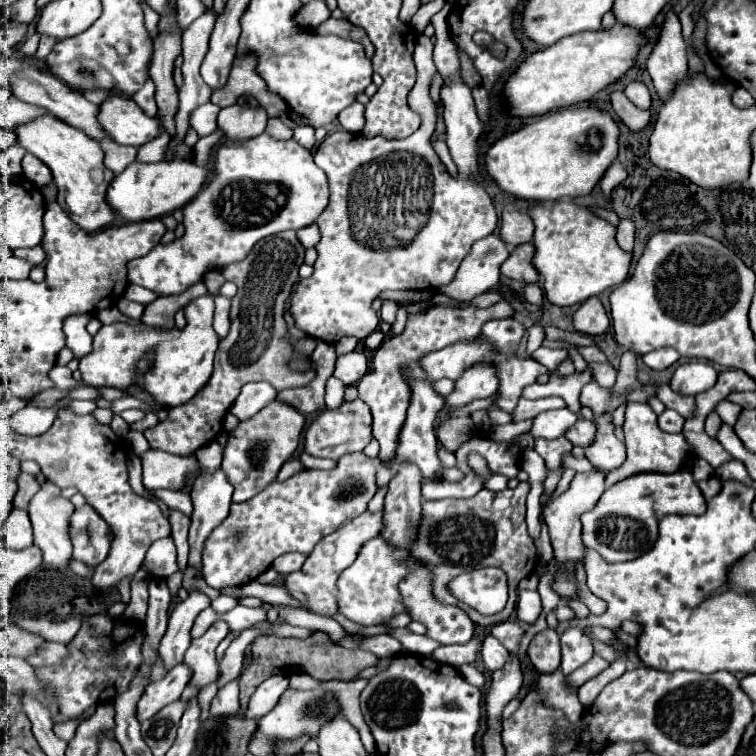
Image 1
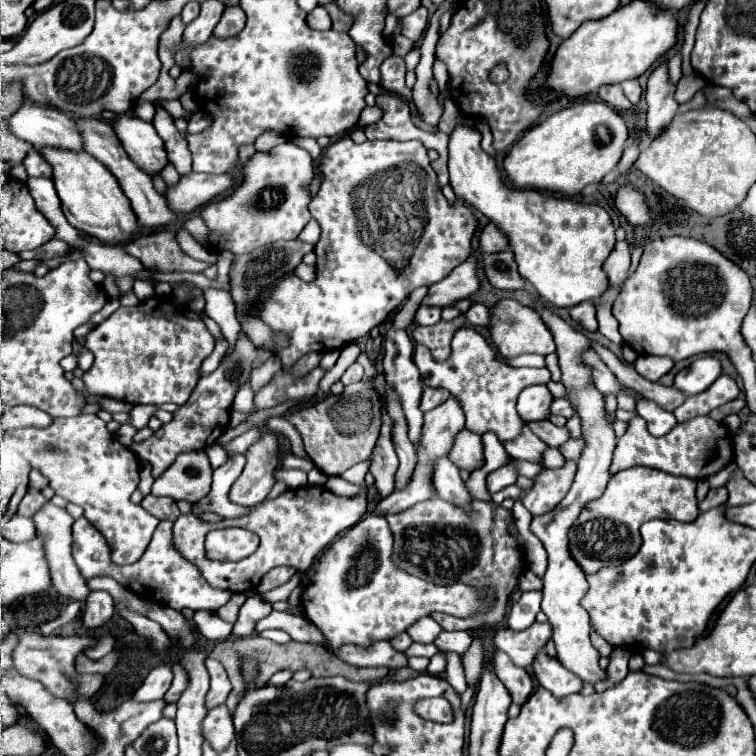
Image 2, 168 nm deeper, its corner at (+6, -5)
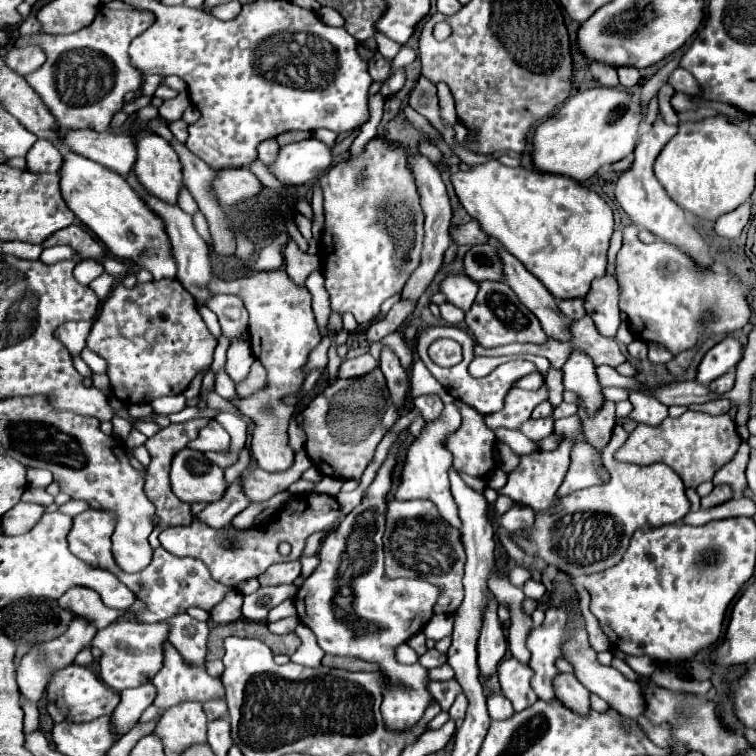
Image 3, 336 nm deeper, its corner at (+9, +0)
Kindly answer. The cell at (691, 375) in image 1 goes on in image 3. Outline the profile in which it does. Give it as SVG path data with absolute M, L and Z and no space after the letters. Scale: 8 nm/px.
M726 337L718 345L714 345L702 359L698 367L696 381L702 385L712 383L720 375L728 373L730 369L736 367L736 363L742 359L742 343L736 337Z

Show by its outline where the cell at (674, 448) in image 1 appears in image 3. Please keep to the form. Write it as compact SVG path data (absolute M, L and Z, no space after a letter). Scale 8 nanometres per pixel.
M686 411L676 419L666 417L660 425L638 425L622 449L616 453L616 457L624 463L634 465L666 463L682 477L684 487L696 489L700 483L712 481L714 473L736 455L740 443L742 439L736 431L736 423L728 415L714 417L708 413Z

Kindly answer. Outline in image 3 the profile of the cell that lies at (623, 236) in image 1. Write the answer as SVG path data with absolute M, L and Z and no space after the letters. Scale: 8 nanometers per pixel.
M604 275L594 281L590 293L586 295L584 309L594 319L598 333L606 339L616 339L616 331L620 327L620 309L618 309L620 289L616 277Z

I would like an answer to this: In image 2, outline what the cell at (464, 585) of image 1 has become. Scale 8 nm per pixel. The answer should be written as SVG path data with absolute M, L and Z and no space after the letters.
M367 514L345 536L337 538L321 556L321 566L313 582L305 588L301 606L307 618L325 634L329 646L341 644L369 646L377 640L391 640L395 634L407 630L417 618L431 612L447 612L459 618L471 618L493 610L495 590L467 586L455 582L453 586L437 586L417 576L399 570L391 560L393 534L381 516Z

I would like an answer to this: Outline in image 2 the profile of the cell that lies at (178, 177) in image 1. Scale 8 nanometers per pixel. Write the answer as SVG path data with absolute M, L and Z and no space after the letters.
M189 172L189 174L181 176L177 184L167 186L163 196L165 196L169 208L173 208L173 212L189 214L195 208L207 204L217 194L229 190L231 186L233 186L233 180L229 174L211 176L211 174Z

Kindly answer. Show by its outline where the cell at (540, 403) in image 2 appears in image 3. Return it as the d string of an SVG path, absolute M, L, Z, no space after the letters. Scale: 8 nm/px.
M530 373L522 379L518 379L516 387L520 387L520 389L540 389L542 383L544 383L544 377L540 373Z

